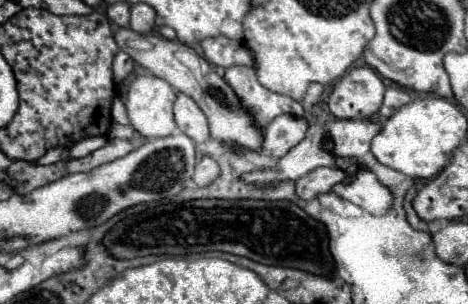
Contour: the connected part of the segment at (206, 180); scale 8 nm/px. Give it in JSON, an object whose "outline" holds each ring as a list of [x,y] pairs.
{"outline":[[[202,157],[196,163],[196,173],[194,173],[194,183],[196,185],[200,185],[200,187],[212,185],[218,177],[220,177],[220,167],[218,167],[218,163],[214,159]]]}

